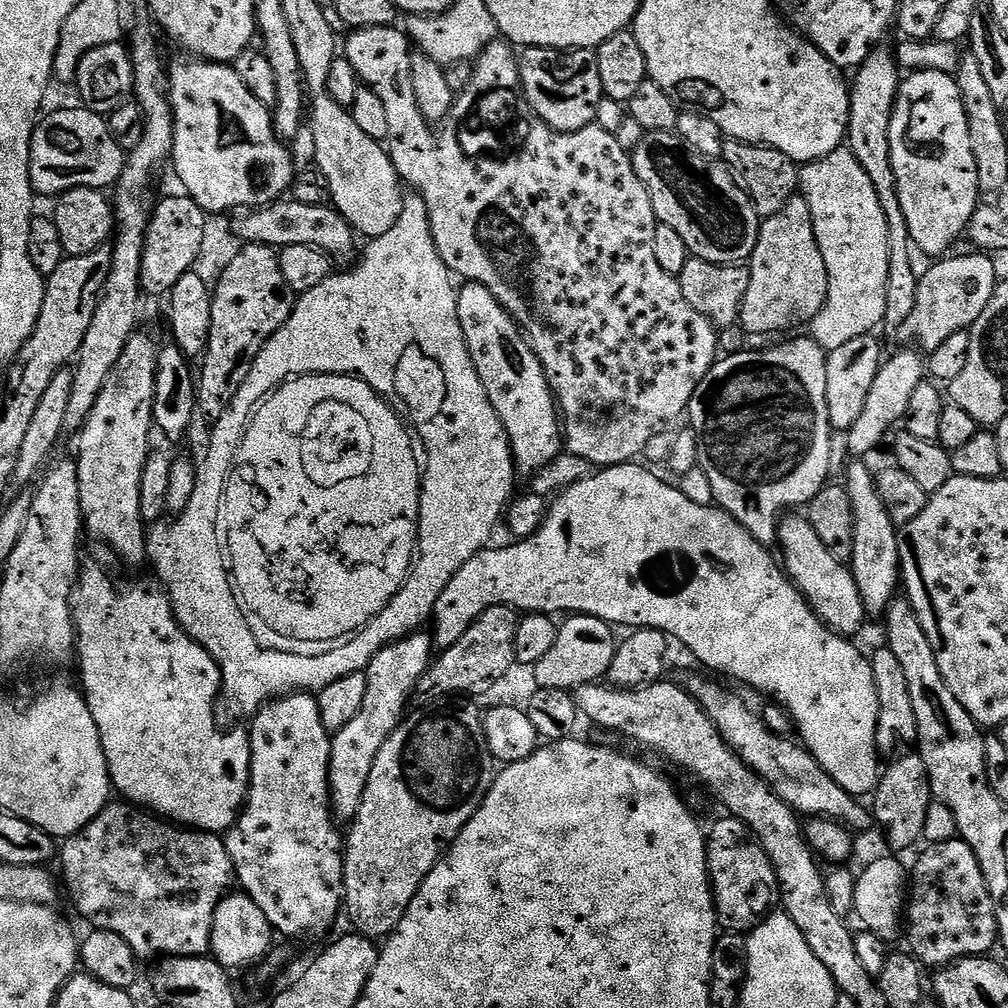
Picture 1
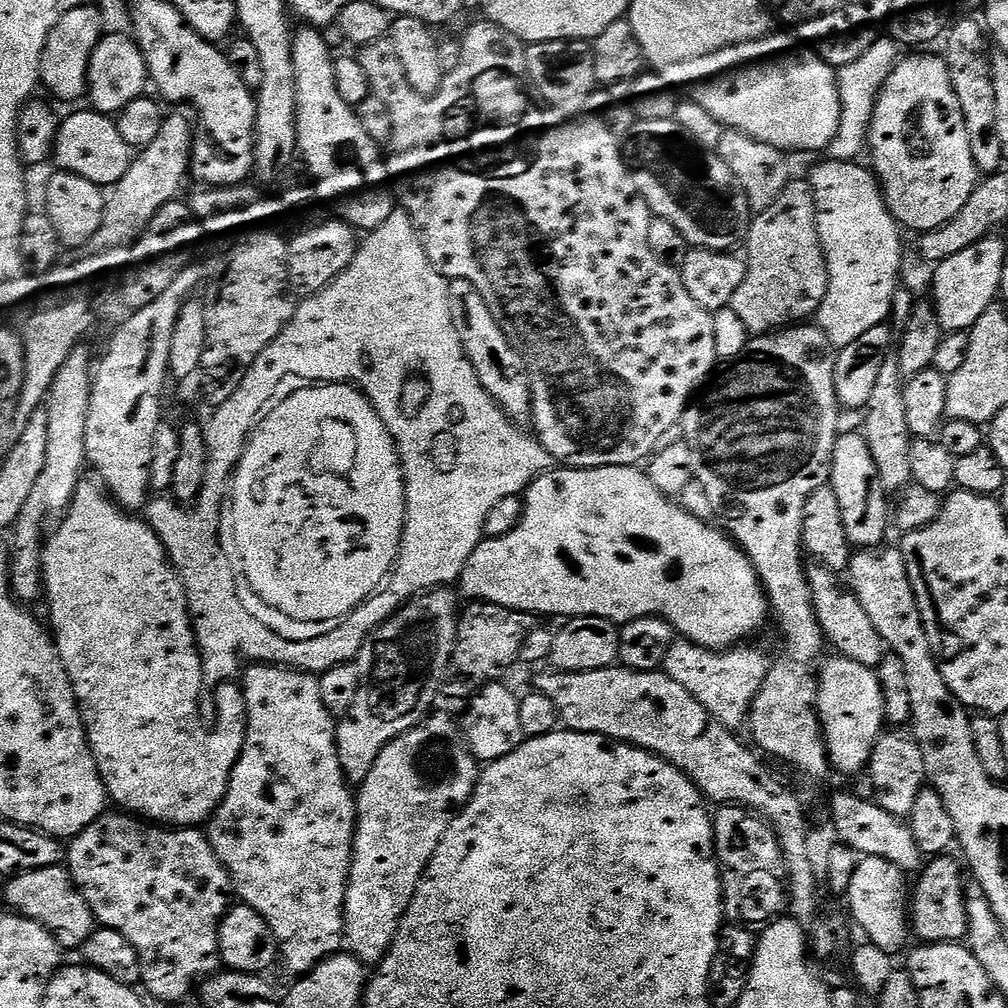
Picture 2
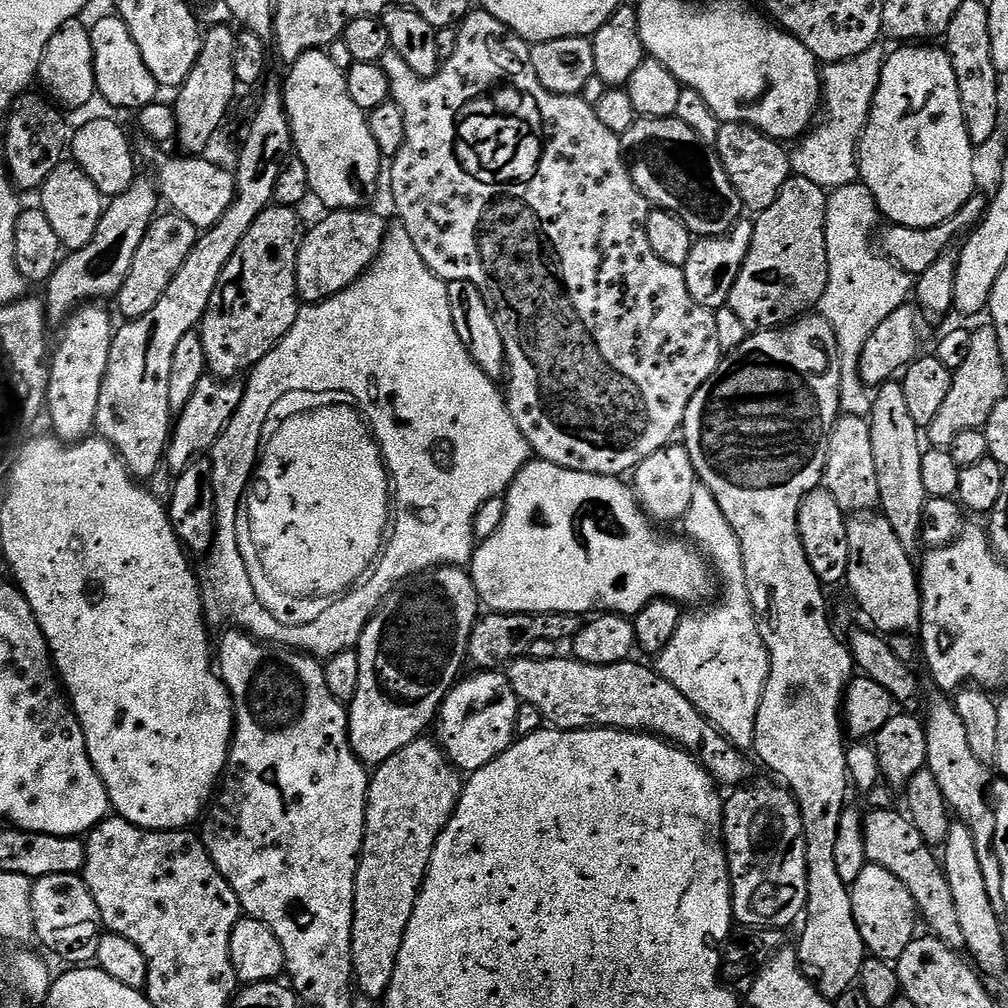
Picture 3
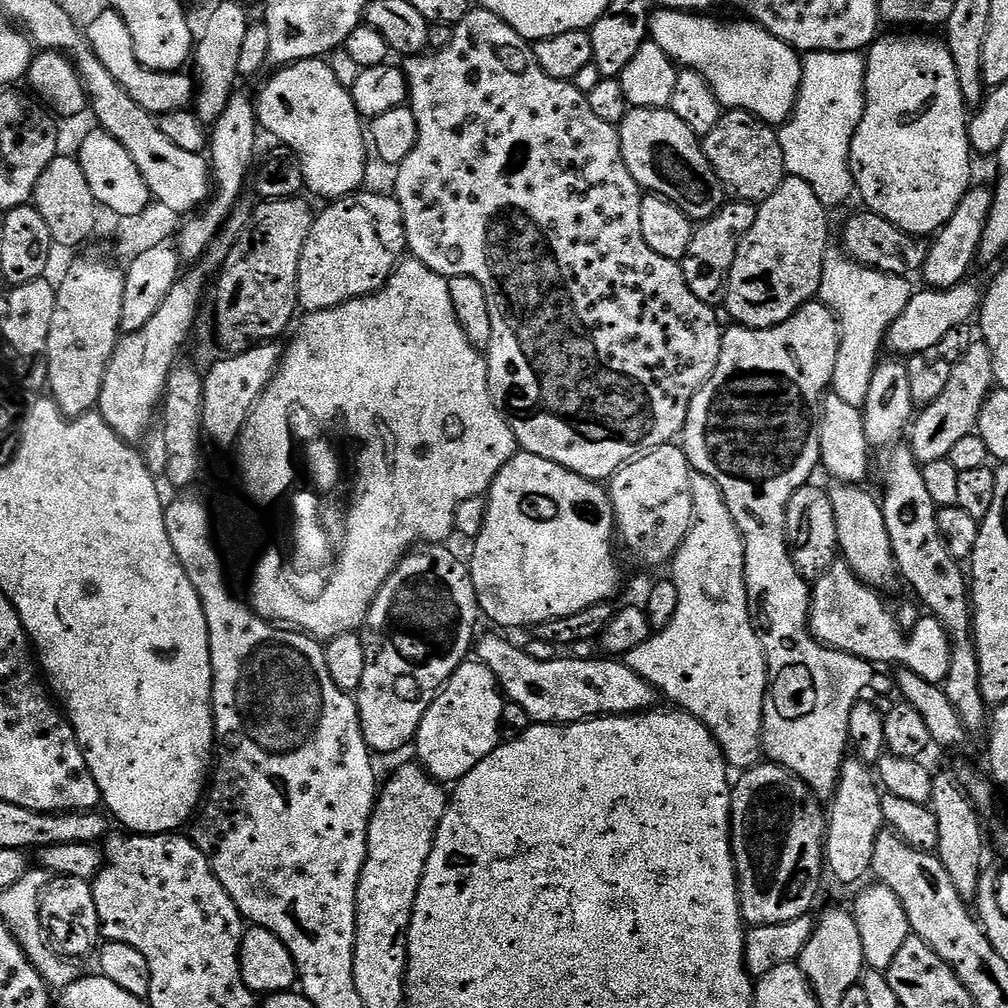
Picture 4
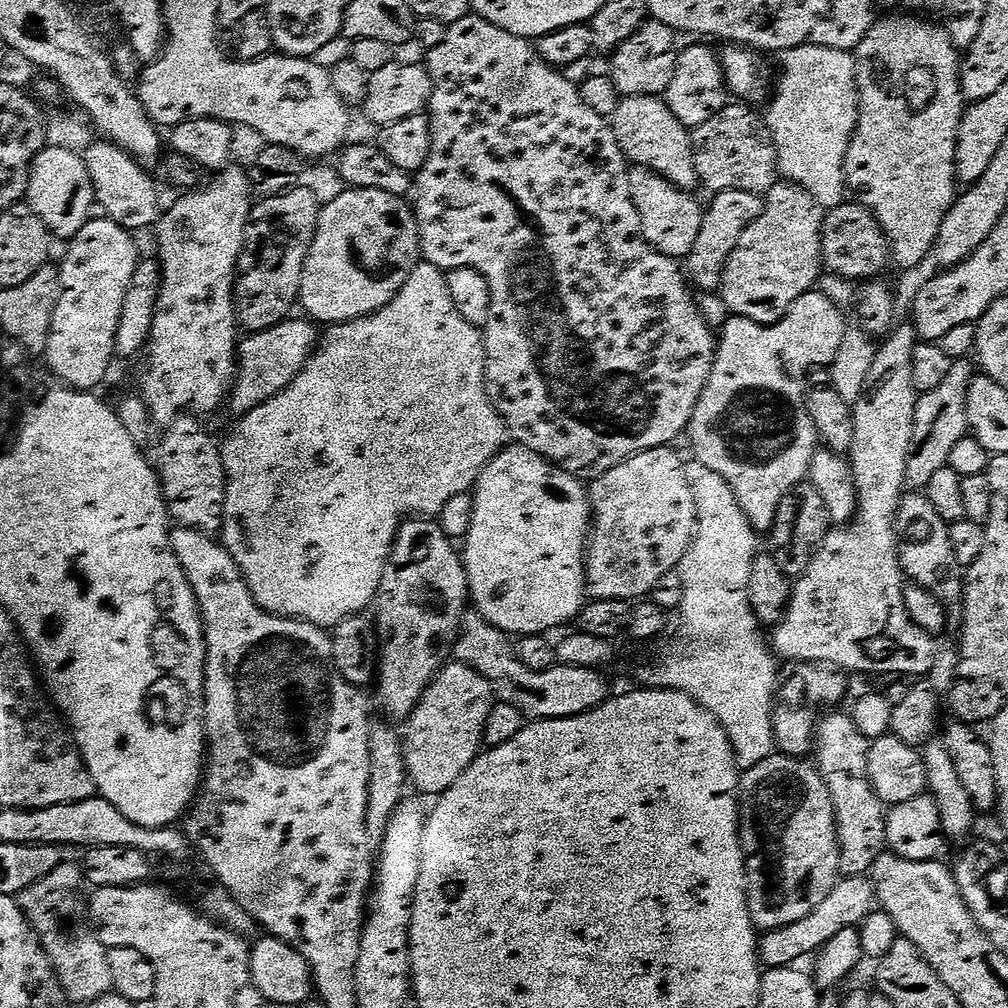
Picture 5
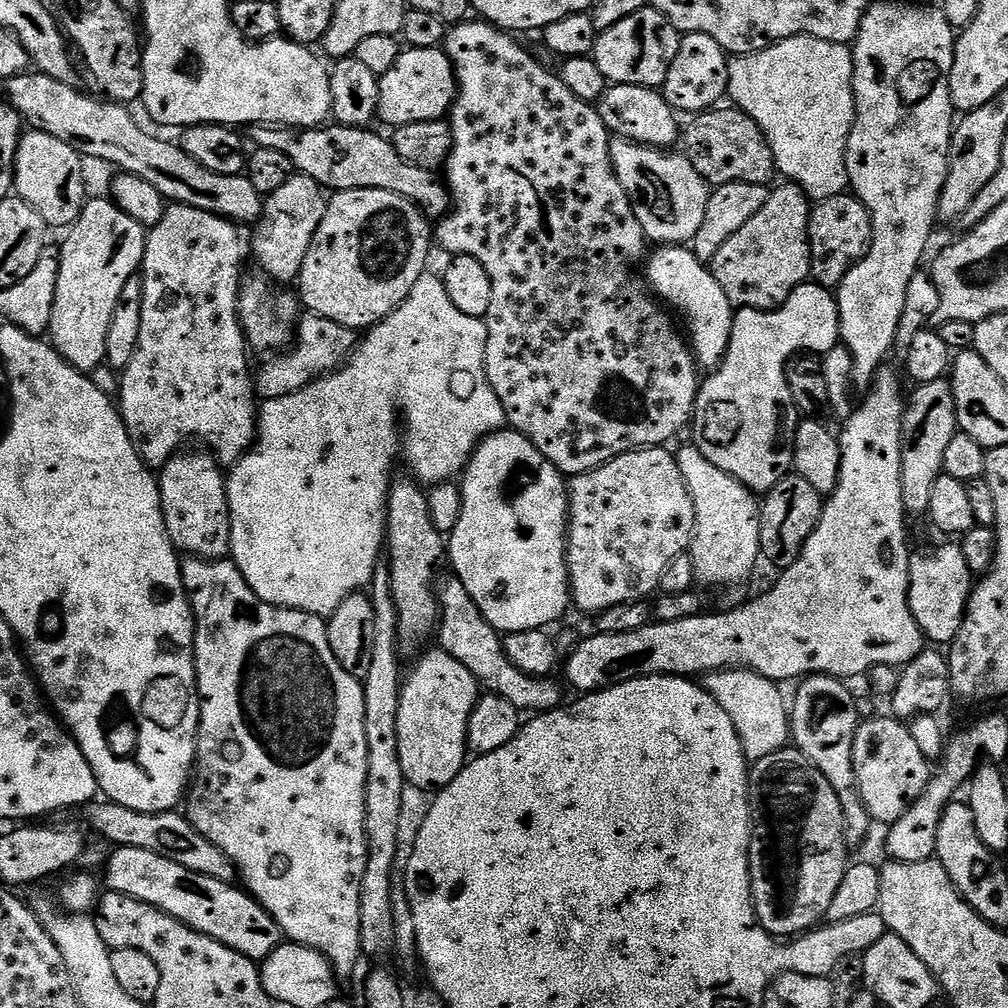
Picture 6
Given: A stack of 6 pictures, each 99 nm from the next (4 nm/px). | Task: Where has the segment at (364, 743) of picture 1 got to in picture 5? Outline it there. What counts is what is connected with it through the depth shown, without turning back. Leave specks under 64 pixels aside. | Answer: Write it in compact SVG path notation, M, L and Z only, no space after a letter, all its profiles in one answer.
M409 518L401 524L400 529L396 531L396 541L392 543L392 552L388 555L388 565L382 574L382 582L380 583L380 591L378 599L375 601L376 616L374 615L374 627L376 629L376 638L378 641L378 685L380 684L380 704L384 707L384 712L393 721L407 721L408 715L418 706L418 702L422 698L422 694L432 684L432 679L436 673L444 667L449 659L450 653L456 645L456 640L460 636L461 624L464 620L466 609L470 604L470 593L468 590L468 575L464 569L464 561L461 553L458 551L454 540L447 536L441 530L439 523L432 518Z

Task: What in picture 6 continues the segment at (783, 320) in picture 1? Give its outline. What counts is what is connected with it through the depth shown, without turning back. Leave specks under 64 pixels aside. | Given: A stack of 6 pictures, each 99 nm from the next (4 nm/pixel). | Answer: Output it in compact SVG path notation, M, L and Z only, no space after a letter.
M791 182L781 183L781 188L773 187L766 198L766 206L722 245L722 250L714 254L710 265L714 278L722 290L726 290L726 298L737 309L753 308L763 312L773 312L780 308L794 294L798 286L802 286L811 277L810 242L808 241L808 213L810 201L805 192Z

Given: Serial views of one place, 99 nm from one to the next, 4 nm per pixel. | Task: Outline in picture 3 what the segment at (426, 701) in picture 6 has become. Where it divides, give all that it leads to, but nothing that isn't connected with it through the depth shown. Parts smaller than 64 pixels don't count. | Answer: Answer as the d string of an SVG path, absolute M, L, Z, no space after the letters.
M476 670L473 676L465 675L457 679L452 689L446 694L446 698L440 704L440 710L436 713L434 721L435 739L440 748L448 755L448 760L457 770L464 774L471 774L494 762L517 739L516 719L522 701L514 694L514 686L510 686L507 675L500 670Z

